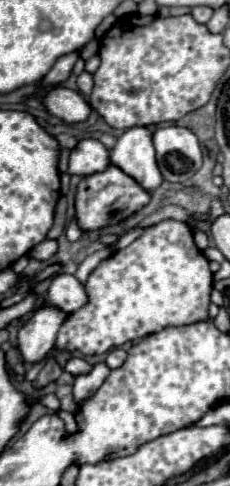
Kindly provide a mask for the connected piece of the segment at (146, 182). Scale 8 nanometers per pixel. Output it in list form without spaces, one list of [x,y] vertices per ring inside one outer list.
[[[134,126],[126,130],[112,154],[110,160],[114,166],[118,166],[122,172],[126,172],[130,178],[134,178],[146,192],[152,192],[162,184],[162,174],[156,166],[154,158],[154,146],[152,146],[152,132],[148,128]]]

